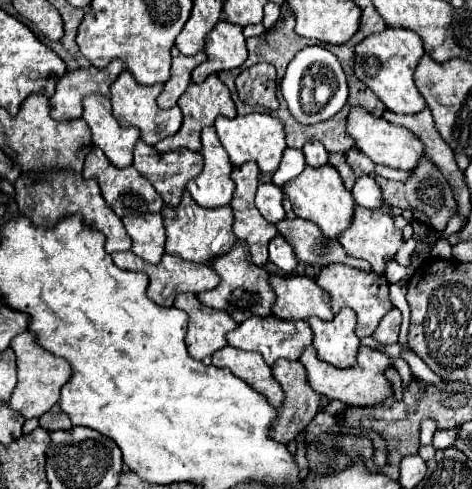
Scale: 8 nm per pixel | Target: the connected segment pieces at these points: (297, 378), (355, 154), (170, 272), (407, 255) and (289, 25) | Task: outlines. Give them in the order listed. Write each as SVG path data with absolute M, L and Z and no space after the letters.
M279 359L273 367L273 377L275 381L281 385L283 393L285 393L285 399L283 399L283 405L281 409L277 411L277 419L275 423L271 425L269 433L271 433L271 439L273 441L279 441L279 443L289 443L297 433L305 431L305 427L311 423L311 419L317 415L319 411L319 395L309 387L307 383L307 373L303 369L303 365L299 361L287 361L287 359Z
M349 149L349 151L345 153L345 157L347 157L347 163L351 165L351 169L353 169L353 173L355 173L357 177L361 177L361 175L365 175L365 173L371 173L373 167L375 167L375 165L369 165L367 159L365 159L365 155L359 153L357 149L355 149L355 151Z
M131 251L113 253L111 257L113 257L113 263L115 263L117 267L121 267L121 269L147 273L147 275L149 275L147 295L149 295L157 305L163 305L163 307L171 307L171 305L173 305L173 299L175 299L179 293L195 293L195 295L197 295L197 293L201 293L201 291L215 289L215 285L219 283L219 275L217 275L209 265L199 265L199 263L183 261L181 257L169 255L169 253L165 253L157 265L151 265L151 263L143 261L141 257L137 257L137 255L131 253Z
M409 239L409 241L403 245L403 249L399 249L399 253L395 253L395 261L397 261L399 265L403 265L403 267L409 267L415 247L417 247L417 241L415 241L415 239Z
M285 15L283 23L279 27L275 23L273 27L265 29L265 33L247 39L249 57L241 67L245 69L245 67L251 67L255 63L265 61L277 69L277 85L279 85L285 75L285 67L295 57L295 53L309 47L309 45L317 45L317 41L299 37L293 31L293 27L295 27L295 23L291 21L289 15Z

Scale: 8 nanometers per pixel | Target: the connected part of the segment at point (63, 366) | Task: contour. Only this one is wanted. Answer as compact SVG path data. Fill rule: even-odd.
M29 331L13 337L11 349L15 351L17 357L17 387L13 389L9 407L21 413L25 419L41 417L59 401L61 387L71 379L71 365L61 357L55 357L49 351L45 351L41 345L37 345L35 337Z

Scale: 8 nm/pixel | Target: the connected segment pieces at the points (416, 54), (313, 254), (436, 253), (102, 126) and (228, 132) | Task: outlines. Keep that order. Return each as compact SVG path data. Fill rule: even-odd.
M387 27L383 33L373 33L365 37L355 47L355 65L353 73L359 81L373 89L373 93L383 101L383 105L393 113L419 113L425 109L425 99L415 87L413 73L423 57L423 41L411 29L395 29Z
M283 219L277 223L279 233L291 243L295 255L303 263L313 265L329 265L329 263L347 263L351 267L359 267L363 271L373 271L367 261L353 259L345 253L345 249L337 241L327 241L321 229L307 219Z
M445 239L438 240L430 251L433 258L449 261L452 259L452 246Z
M87 95L83 99L83 119L91 129L93 143L103 149L107 159L123 169L133 163L133 145L139 141L139 129L121 127L113 113L107 97Z
M249 113L243 117L217 117L215 125L217 135L229 153L229 159L233 165L243 165L247 161L255 161L263 173L273 173L279 167L279 161L285 151L285 131L283 123L271 115L261 115L261 113Z

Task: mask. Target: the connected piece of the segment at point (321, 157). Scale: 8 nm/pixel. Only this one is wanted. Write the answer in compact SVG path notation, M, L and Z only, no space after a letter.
M307 141L307 145L303 145L303 155L311 167L323 167L327 163L327 151L319 141Z

